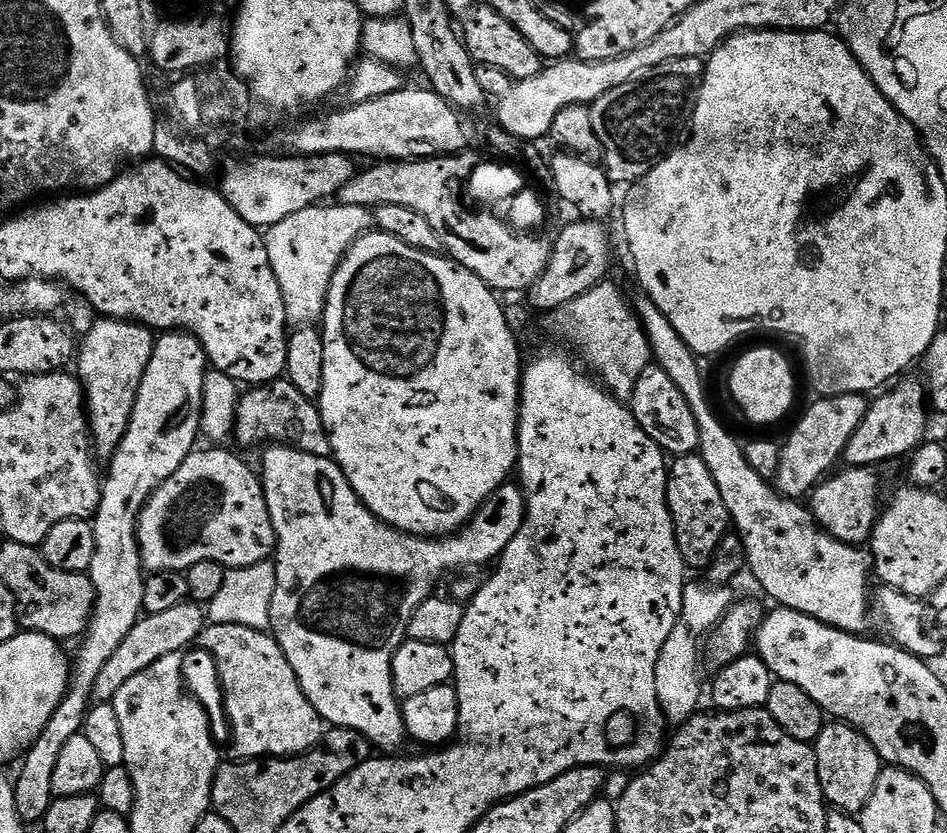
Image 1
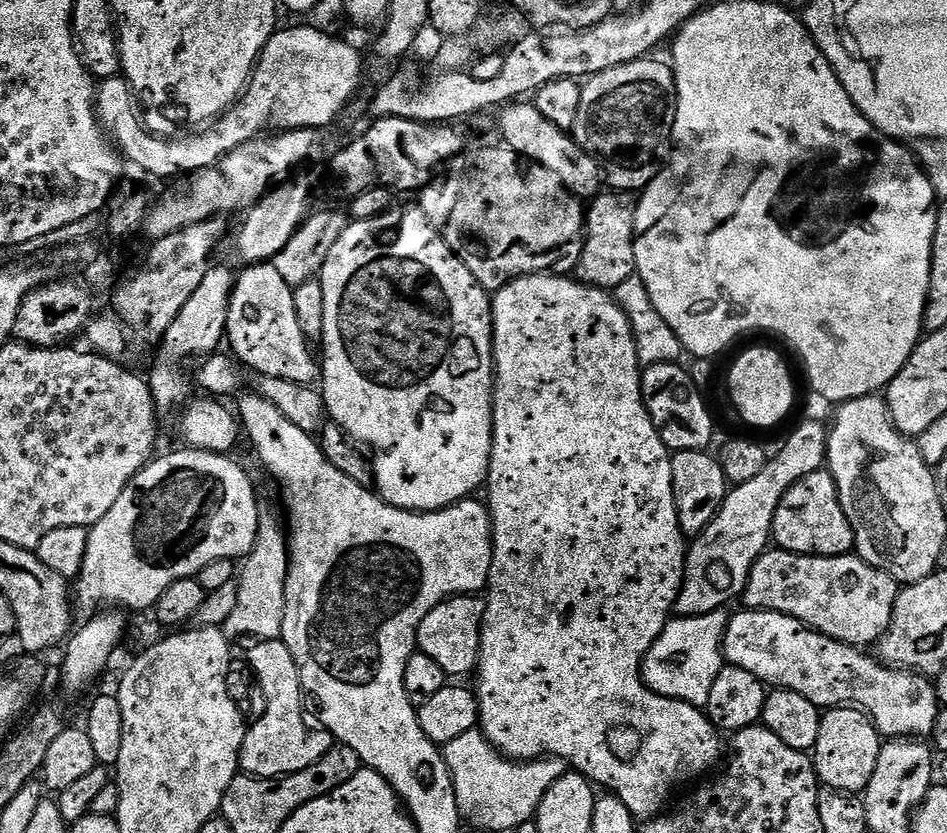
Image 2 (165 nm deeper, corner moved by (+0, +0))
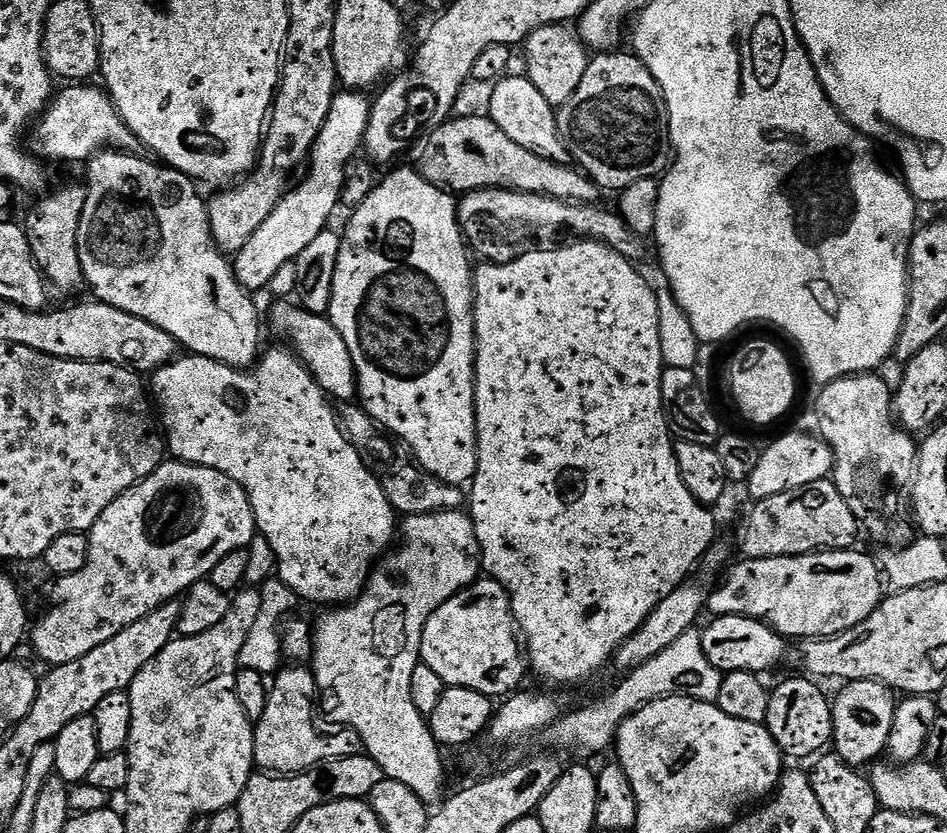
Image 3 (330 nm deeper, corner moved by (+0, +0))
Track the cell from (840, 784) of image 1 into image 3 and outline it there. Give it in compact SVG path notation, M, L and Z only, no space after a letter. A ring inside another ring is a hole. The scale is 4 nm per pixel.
M850 680L841 688L832 700L832 744L835 755L860 770L885 755L898 700L893 689L873 680Z

